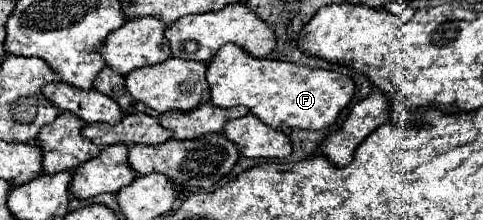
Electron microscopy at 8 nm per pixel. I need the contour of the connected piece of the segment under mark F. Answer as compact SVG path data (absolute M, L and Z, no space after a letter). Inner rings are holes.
M237 44L221 46L207 64L205 78L211 90L211 104L219 108L245 106L253 116L275 130L327 128L337 120L339 112L355 94L353 80L339 72L297 66L271 58L253 58Z

